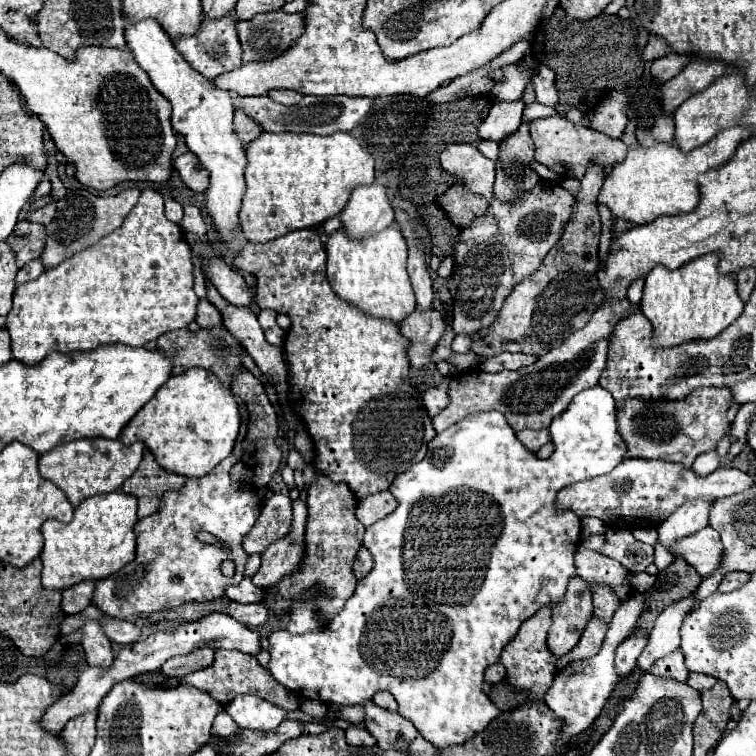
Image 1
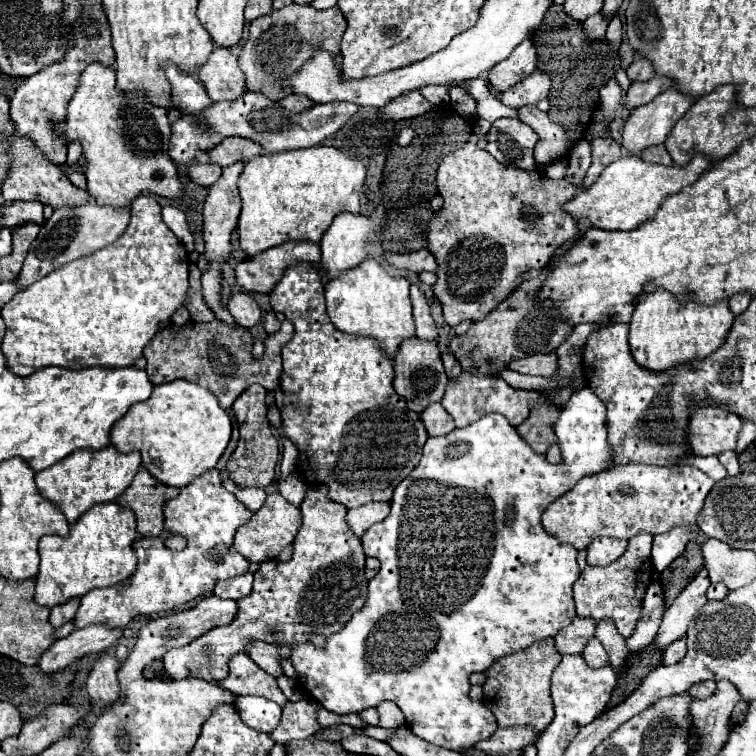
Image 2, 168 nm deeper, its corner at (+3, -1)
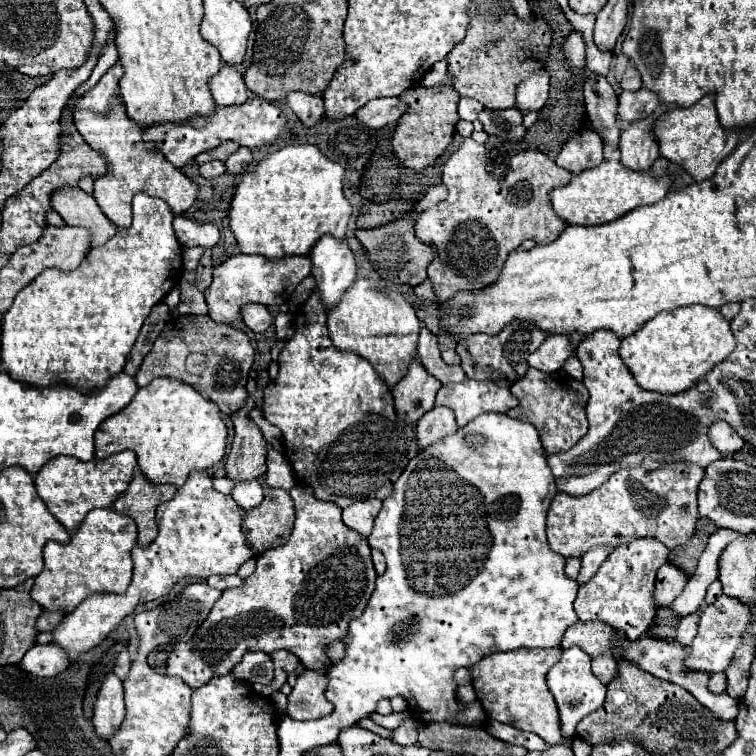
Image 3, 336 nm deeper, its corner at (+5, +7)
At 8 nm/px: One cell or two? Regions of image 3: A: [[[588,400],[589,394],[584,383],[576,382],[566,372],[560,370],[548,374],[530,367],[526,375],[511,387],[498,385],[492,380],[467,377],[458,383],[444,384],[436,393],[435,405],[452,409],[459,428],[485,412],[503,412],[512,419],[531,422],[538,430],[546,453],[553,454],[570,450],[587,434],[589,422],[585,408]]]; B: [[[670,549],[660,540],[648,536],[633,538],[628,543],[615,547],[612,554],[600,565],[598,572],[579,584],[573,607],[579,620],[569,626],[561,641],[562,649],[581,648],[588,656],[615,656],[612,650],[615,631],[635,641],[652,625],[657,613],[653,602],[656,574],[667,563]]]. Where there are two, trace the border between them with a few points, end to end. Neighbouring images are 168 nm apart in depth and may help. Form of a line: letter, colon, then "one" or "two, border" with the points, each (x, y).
A: two, border (510, 387), (509, 389), (518, 402), (514, 407), (504, 412)
B: two, border (579, 619), (582, 621), (596, 619), (605, 621), (615, 630)

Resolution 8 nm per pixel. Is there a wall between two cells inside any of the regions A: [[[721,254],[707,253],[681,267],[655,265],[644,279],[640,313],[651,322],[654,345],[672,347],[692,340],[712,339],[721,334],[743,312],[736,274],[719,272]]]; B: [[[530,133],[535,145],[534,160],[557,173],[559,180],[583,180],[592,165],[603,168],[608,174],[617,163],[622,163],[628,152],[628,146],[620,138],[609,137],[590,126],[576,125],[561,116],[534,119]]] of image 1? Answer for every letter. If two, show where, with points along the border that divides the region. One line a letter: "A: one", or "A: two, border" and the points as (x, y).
A: one
B: one

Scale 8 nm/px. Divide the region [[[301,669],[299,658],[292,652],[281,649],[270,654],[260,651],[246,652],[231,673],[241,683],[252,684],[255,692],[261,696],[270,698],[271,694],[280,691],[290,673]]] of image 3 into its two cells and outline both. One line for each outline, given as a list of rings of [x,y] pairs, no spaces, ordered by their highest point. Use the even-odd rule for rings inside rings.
[[[288,650],[274,651],[269,656],[273,663],[274,681],[269,686],[253,685],[253,689],[261,696],[270,698],[271,694],[280,691],[281,686],[285,684],[290,673],[298,672],[302,667],[301,663],[299,663],[299,658]]]
[[[260,651],[246,652],[236,667],[232,668],[231,673],[241,683],[269,686],[274,681],[272,659],[269,654]]]

